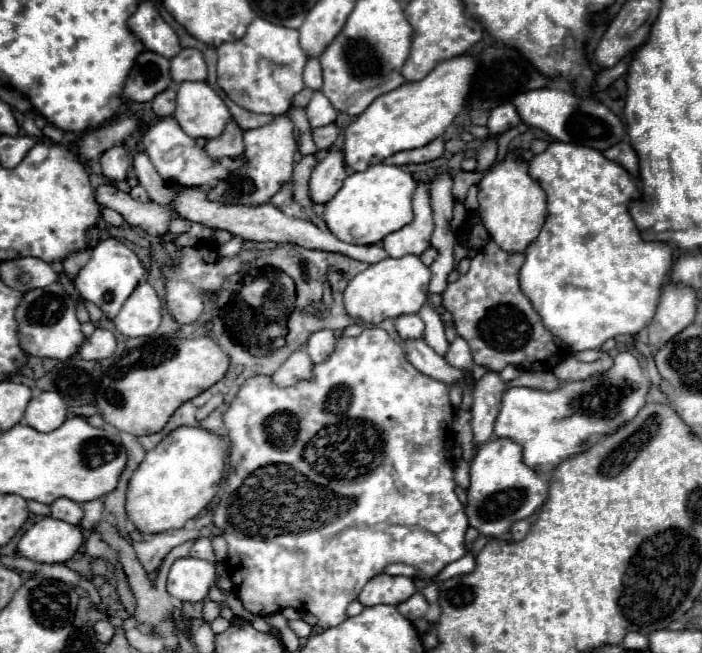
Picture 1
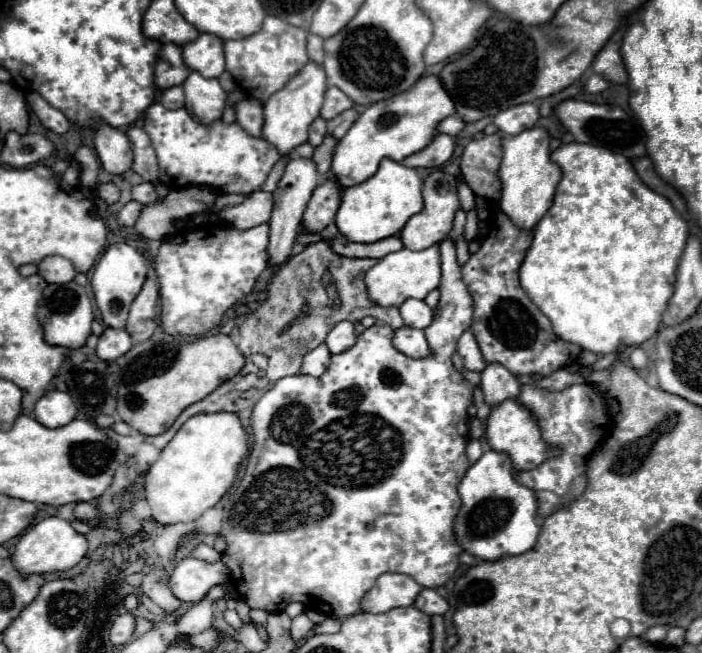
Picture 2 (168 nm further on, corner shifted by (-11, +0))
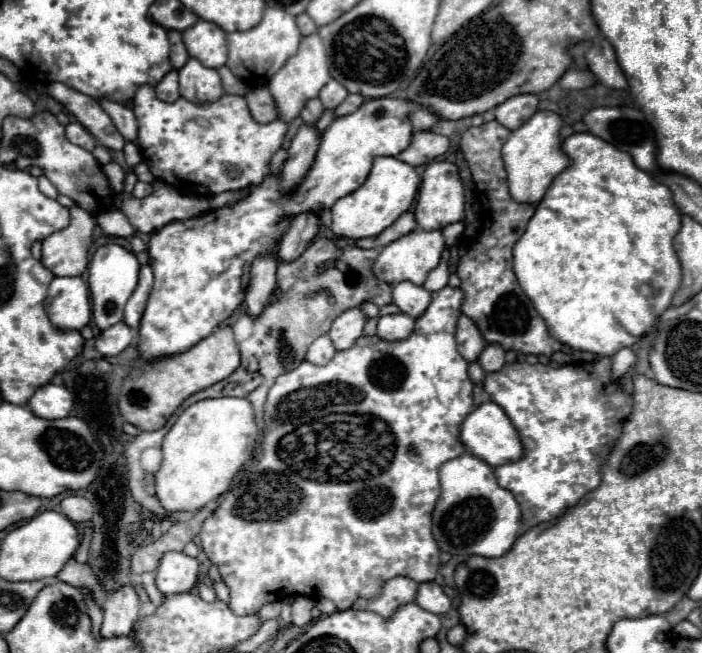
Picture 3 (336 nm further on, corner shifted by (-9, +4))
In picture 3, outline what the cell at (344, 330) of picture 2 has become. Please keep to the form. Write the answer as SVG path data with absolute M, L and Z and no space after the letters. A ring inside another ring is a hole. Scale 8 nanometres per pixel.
M349 308L345 310L331 326L329 336L335 344L337 350L347 350L357 342L357 338L363 336L363 326L367 322L367 316L363 314L361 308Z

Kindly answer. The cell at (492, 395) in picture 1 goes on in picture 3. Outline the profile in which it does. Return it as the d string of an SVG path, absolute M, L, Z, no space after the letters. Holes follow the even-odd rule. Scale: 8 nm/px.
M495 342L487 344L485 350L479 354L479 364L485 372L501 370L505 366L505 350L501 350L501 346L497 346Z

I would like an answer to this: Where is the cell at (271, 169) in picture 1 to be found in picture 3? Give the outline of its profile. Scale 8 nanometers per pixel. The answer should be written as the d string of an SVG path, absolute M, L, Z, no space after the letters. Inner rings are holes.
M319 34L303 36L297 54L293 54L293 58L289 58L285 62L285 66L277 74L273 74L273 78L267 84L277 102L279 118L285 122L291 122L293 118L297 118L301 114L301 108L305 106L305 102L315 98L319 94L319 90L325 86L325 82L329 82L329 78L331 78L329 64L327 64L327 54L325 54L321 36Z

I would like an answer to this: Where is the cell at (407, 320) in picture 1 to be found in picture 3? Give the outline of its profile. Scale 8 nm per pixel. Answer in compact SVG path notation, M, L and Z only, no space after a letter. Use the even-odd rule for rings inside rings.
M413 282L395 284L391 294L393 294L393 302L401 308L401 312L405 312L411 318L421 316L431 302L431 292Z

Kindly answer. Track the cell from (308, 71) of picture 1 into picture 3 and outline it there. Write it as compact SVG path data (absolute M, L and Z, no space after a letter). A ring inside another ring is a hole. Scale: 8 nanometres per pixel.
M305 12L297 14L297 16L295 16L295 22L297 22L297 26L299 26L299 30L301 30L301 34L303 34L303 36L309 36L309 34L317 32L315 22L313 22Z

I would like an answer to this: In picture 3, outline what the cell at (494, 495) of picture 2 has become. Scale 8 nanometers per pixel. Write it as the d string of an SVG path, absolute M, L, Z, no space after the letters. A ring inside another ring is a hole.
M461 454L439 468L441 494L437 506L433 508L433 536L443 552L463 554L463 556L503 556L517 540L523 524L521 510L513 494L501 488L493 476L493 468L483 460Z

